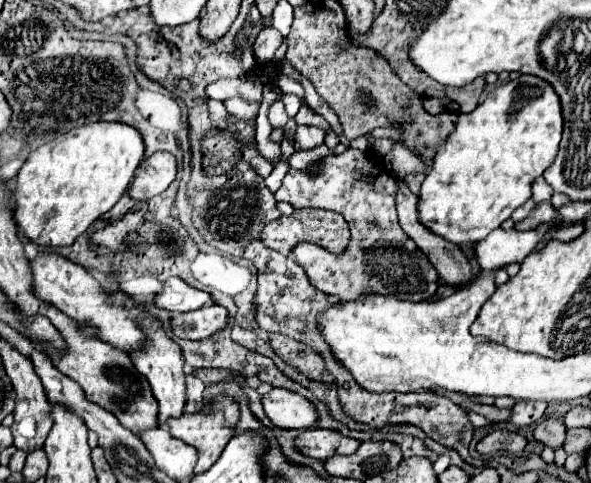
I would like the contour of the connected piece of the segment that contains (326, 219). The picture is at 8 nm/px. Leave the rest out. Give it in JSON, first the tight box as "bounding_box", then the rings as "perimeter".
{"bounding_box":[260,208,350,254],"perimeter":[[[306,208],[306,210],[296,210],[292,216],[280,216],[278,220],[270,222],[260,238],[266,242],[266,246],[282,252],[282,254],[288,254],[290,248],[298,242],[314,242],[314,244],[320,244],[320,246],[326,246],[328,250],[334,250],[334,252],[342,252],[348,244],[348,238],[350,238],[350,230],[348,230],[348,224],[346,220],[342,218],[342,214],[338,212],[330,212],[330,210],[314,210],[314,208]]]}

